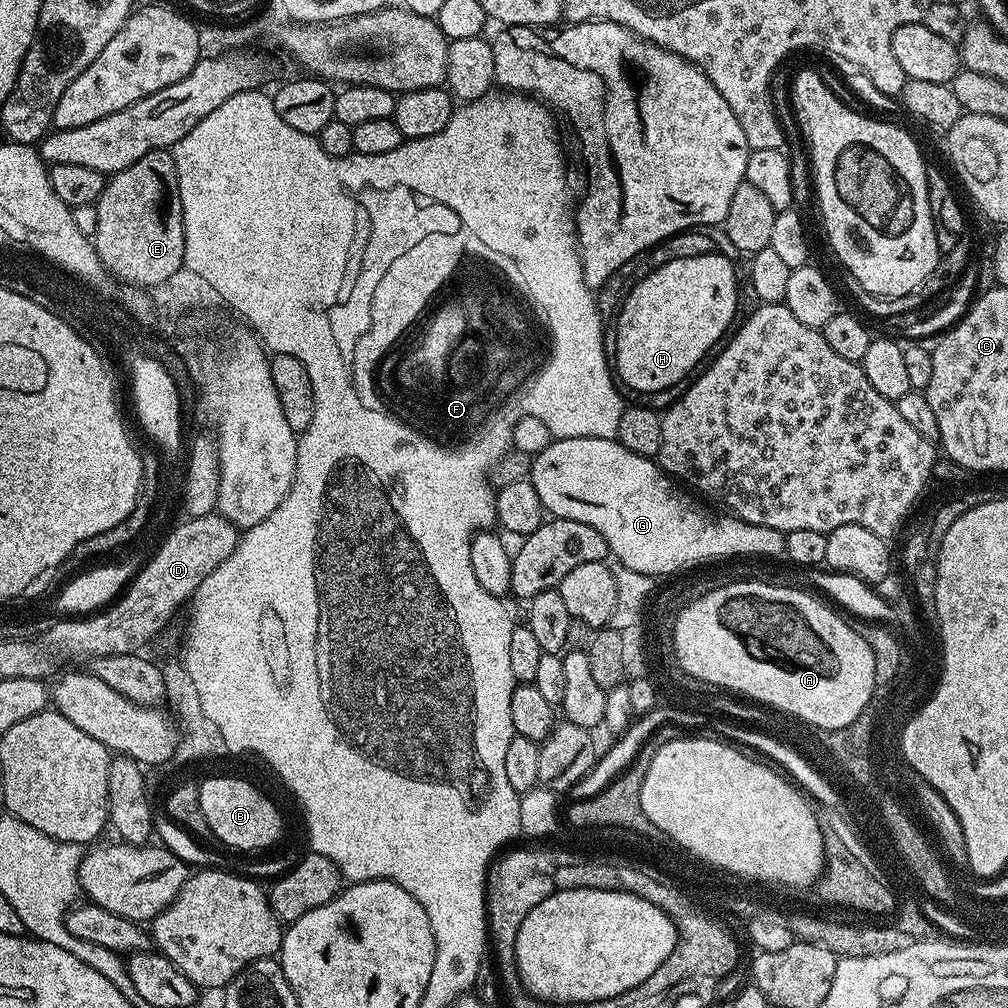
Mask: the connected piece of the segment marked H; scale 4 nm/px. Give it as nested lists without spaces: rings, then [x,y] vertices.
[[[713,250],[694,258],[674,258],[661,268],[655,268],[650,275],[642,278],[642,282],[638,282],[638,286],[628,291],[628,296],[621,303],[614,329],[614,372],[625,389],[628,387],[636,392],[657,394],[675,389],[675,384],[683,385],[697,371],[696,363],[725,339],[736,316],[736,268],[718,252]]]

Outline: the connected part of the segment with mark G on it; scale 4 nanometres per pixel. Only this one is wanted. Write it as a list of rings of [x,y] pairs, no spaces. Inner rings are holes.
[[[556,438],[546,446],[537,456],[532,457],[532,475],[530,477],[534,490],[538,490],[538,498],[542,498],[542,506],[545,513],[551,514],[555,519],[570,518],[574,522],[586,522],[586,526],[594,526],[602,538],[606,538],[606,546],[613,557],[617,556],[626,567],[632,572],[637,572],[637,577],[652,578],[648,576],[662,576],[658,578],[672,578],[675,572],[680,572],[683,568],[707,565],[709,562],[723,562],[727,556],[746,556],[742,558],[760,558],[756,556],[784,556],[785,533],[774,530],[770,526],[758,526],[745,520],[739,520],[737,516],[723,514],[719,516],[716,512],[711,512],[708,508],[703,508],[699,504],[701,501],[695,495],[689,494],[673,477],[669,476],[655,459],[647,456],[639,456],[633,450],[628,450],[626,446],[620,444],[616,438],[607,440],[606,438]]]

